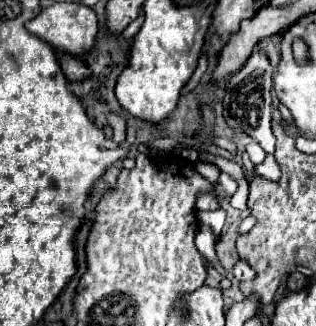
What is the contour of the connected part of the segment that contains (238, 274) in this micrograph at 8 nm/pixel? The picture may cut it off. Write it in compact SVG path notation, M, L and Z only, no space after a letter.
M242 259L235 264L233 274L238 281L252 281L256 278L256 272Z

